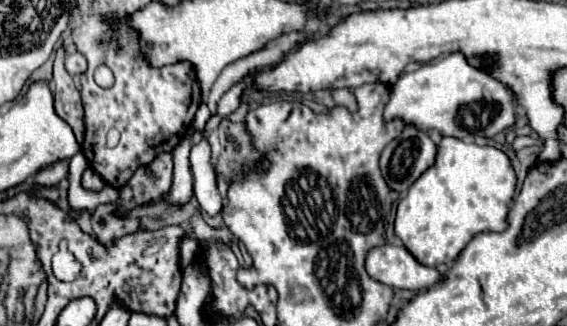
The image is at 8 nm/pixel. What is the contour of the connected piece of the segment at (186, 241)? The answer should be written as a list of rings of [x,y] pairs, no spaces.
[[[184,235],[180,239],[180,269],[183,269],[187,264],[192,263],[194,255],[198,253],[198,249],[194,249],[194,239],[190,235]]]

